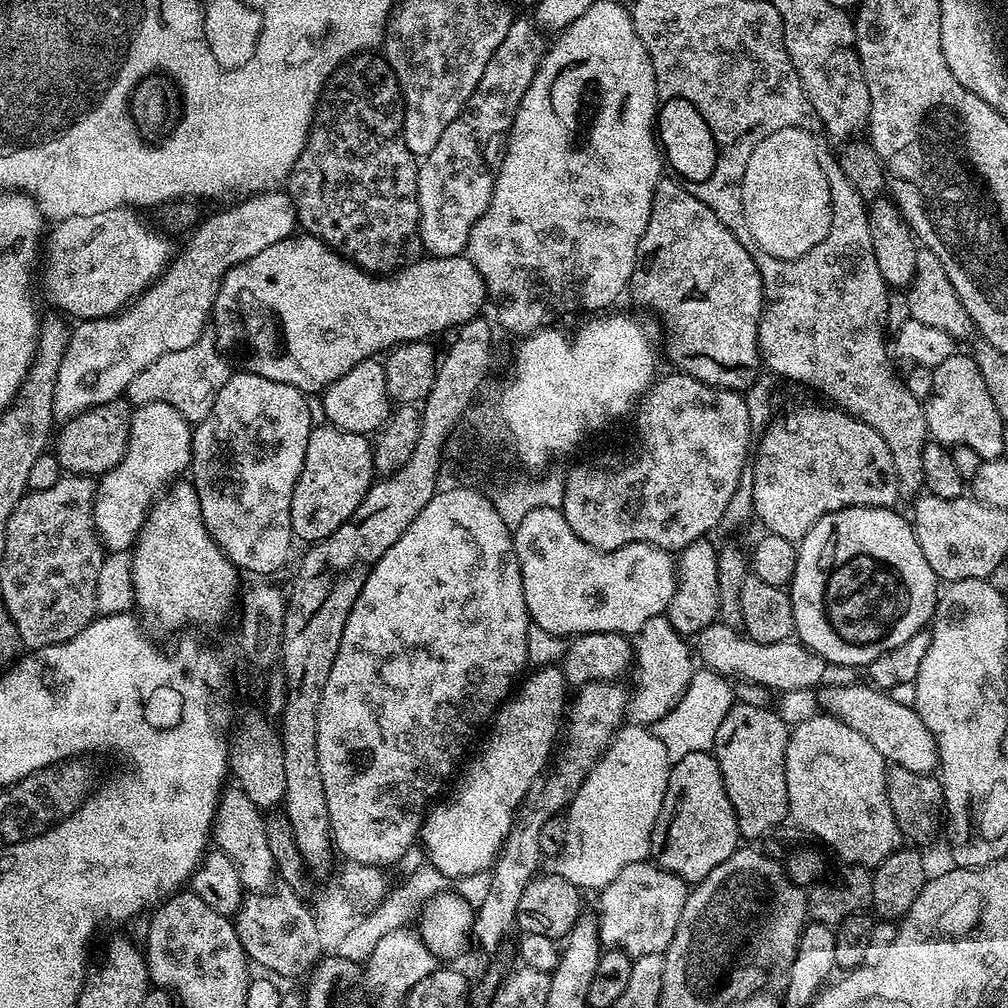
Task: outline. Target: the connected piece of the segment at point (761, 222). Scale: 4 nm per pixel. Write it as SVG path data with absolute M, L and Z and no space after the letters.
M782 127L767 135L751 152L743 172L740 182L743 225L763 255L796 260L830 234L832 191L810 133L808 128Z

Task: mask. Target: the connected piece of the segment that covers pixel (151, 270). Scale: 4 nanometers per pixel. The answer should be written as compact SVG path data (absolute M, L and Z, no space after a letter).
M121 206L51 225L46 236L48 269L44 272L44 284L61 313L69 312L77 321L105 320L123 312L164 273L173 259L174 248L162 233L148 228L140 216L143 215L137 209Z

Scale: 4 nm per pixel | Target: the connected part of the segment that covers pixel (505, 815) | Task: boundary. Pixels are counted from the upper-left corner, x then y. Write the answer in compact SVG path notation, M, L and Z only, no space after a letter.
M559 667L536 668L533 673L500 705L487 729L484 745L472 761L467 761L468 769L456 789L448 797L445 795L421 823L419 843L424 843L427 863L441 877L463 878L491 869L510 834L524 795L549 767L554 745L562 732L570 688Z

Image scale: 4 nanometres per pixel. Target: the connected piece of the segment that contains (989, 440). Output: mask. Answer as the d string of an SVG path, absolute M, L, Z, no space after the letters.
M954 354L936 368L931 369L934 378L932 392L924 404L928 435L937 444L968 446L981 460L998 460L1005 455L1004 431L1006 425L990 398L982 380L981 371L971 354Z

